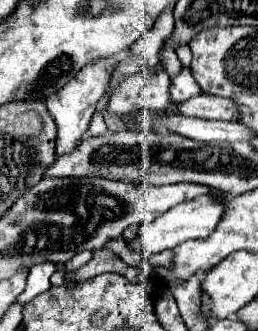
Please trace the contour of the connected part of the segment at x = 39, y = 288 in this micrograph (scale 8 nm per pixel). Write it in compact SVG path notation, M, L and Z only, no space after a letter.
M44 261L42 265L34 265L30 270L30 275L28 275L28 285L26 285L24 293L18 297L18 301L22 299L20 303L24 303L26 297L28 297L26 301L30 301L30 299L38 297L40 293L48 291L52 273L56 273L60 269L62 269L62 265L50 265L50 261Z

